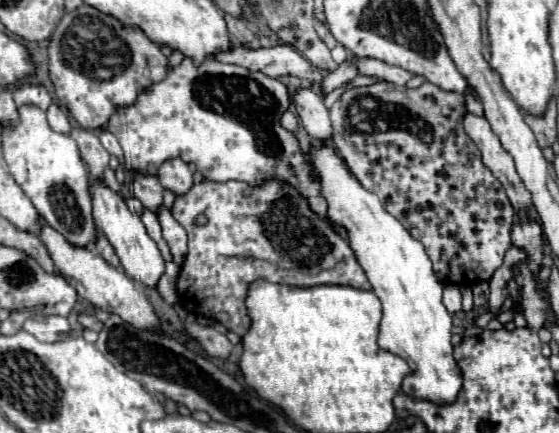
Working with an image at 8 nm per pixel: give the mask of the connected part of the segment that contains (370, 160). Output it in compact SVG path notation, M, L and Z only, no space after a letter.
M377 83L371 87L359 87L359 89L351 89L347 93L343 93L343 97L329 109L331 111L331 121L333 121L333 143L339 151L339 155L345 159L345 163L349 165L349 169L355 173L355 177L361 181L361 185L369 191L373 191L375 195L379 195L381 203L385 205L385 209L395 215L403 227L423 243L431 263L433 263L433 271L437 275L437 279L441 283L451 283L451 285L473 285L477 281L489 281L491 275L503 265L503 255L507 253L507 247L511 247L509 241L509 229L511 223L515 219L515 209L511 207L503 185L491 175L491 171L487 171L487 167L481 161L481 155L475 147L475 143L465 135L463 127L461 127L461 117L465 113L465 105L463 105L463 95L455 95L449 91L443 91L439 87L435 87L433 83L423 83L417 89L407 89L407 87L397 87L393 83Z

